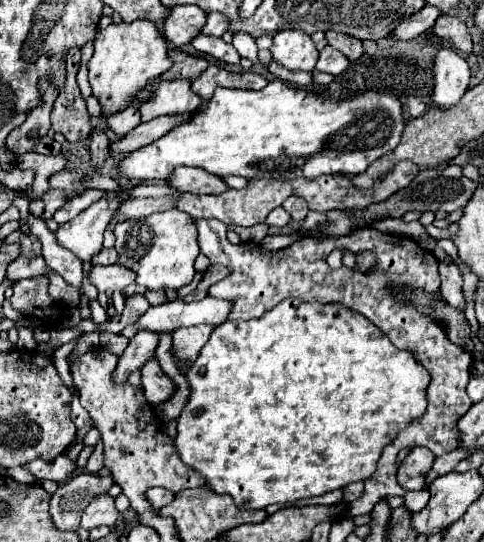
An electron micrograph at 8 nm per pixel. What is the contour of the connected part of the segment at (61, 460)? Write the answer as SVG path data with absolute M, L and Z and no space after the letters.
M61 455L53 461L41 461L41 459L35 459L31 463L25 465L37 479L49 479L49 481L55 481L55 483L65 483L71 473L77 469L75 461L71 461L67 455Z

